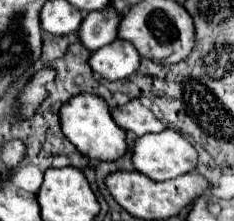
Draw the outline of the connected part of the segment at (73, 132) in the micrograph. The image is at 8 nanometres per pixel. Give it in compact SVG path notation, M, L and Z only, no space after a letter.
M79 93L59 109L59 121L65 137L89 159L115 161L125 153L125 131L111 119L109 105L93 93Z

